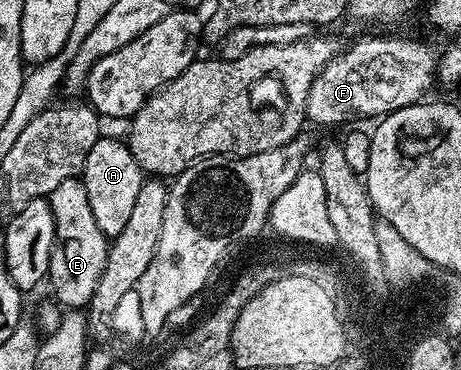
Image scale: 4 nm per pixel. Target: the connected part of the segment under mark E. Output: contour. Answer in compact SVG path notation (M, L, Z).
M81 177L64 180L64 184L52 188L48 201L54 221L54 247L48 286L54 289L52 298L59 307L82 310L89 307L96 292L96 284L100 284L100 276L106 267L108 239L104 232L100 232L100 224L96 224L92 216L92 207L88 204L88 192Z

